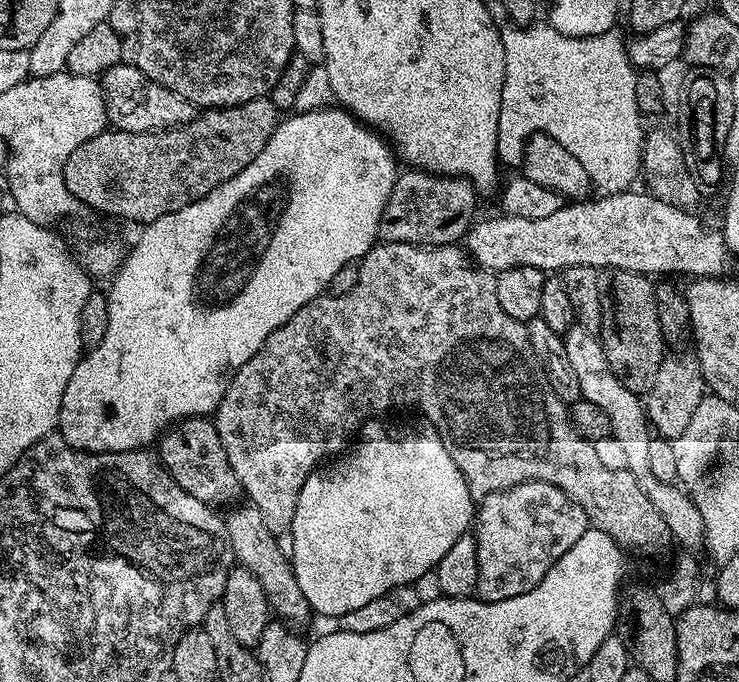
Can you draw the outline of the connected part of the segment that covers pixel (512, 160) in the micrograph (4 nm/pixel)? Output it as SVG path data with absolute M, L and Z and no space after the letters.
M541 20L533 22L529 25L505 25L501 29L500 37L502 38L503 53L505 55L506 69L503 74L502 82L502 104L499 106L498 116L498 142L496 143L497 159L504 165L504 163L516 167L523 163L524 159L524 143L525 141L535 135L547 135L552 138L564 150L568 150L572 157L577 158L585 167L588 174L589 181L596 187L600 188L599 191L612 195L618 192L627 191L633 184L631 184L636 176L642 170L641 154L643 152L644 137L646 135L645 128L642 128L643 113L637 104L637 84L636 70L632 67L632 62L628 57L627 45L624 38L621 38L619 29L612 29L610 31L595 33L590 36L564 36L558 30L554 30L552 24L547 21Z

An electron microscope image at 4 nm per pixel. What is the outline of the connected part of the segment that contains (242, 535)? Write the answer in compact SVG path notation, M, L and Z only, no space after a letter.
M251 506L236 508L229 516L223 517L224 529L228 535L228 541L232 547L235 559L239 567L250 570L258 582L262 582L262 590L266 590L269 609L276 612L281 621L291 622L293 625L300 626L307 616L310 616L310 609L306 602L306 594L302 594L301 587L298 586L298 578L294 578L289 557L280 553L280 544L277 533L271 532L262 522L262 514Z

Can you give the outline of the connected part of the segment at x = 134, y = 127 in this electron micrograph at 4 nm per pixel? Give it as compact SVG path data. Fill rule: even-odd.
M121 62L114 65L104 73L102 87L108 123L121 132L163 132L166 128L188 124L198 115L197 105L182 98L182 94L174 94L174 90L166 90L166 86L146 78L146 74L132 64Z

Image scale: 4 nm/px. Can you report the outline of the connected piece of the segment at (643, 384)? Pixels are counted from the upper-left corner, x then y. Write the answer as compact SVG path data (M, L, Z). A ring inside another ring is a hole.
M613 271L612 276L603 285L602 294L602 326L599 330L600 344L604 347L606 362L610 362L610 370L626 386L626 390L637 394L647 393L654 382L654 374L658 374L658 366L666 359L666 341L658 322L658 306L656 305L656 289L647 275L634 272Z

